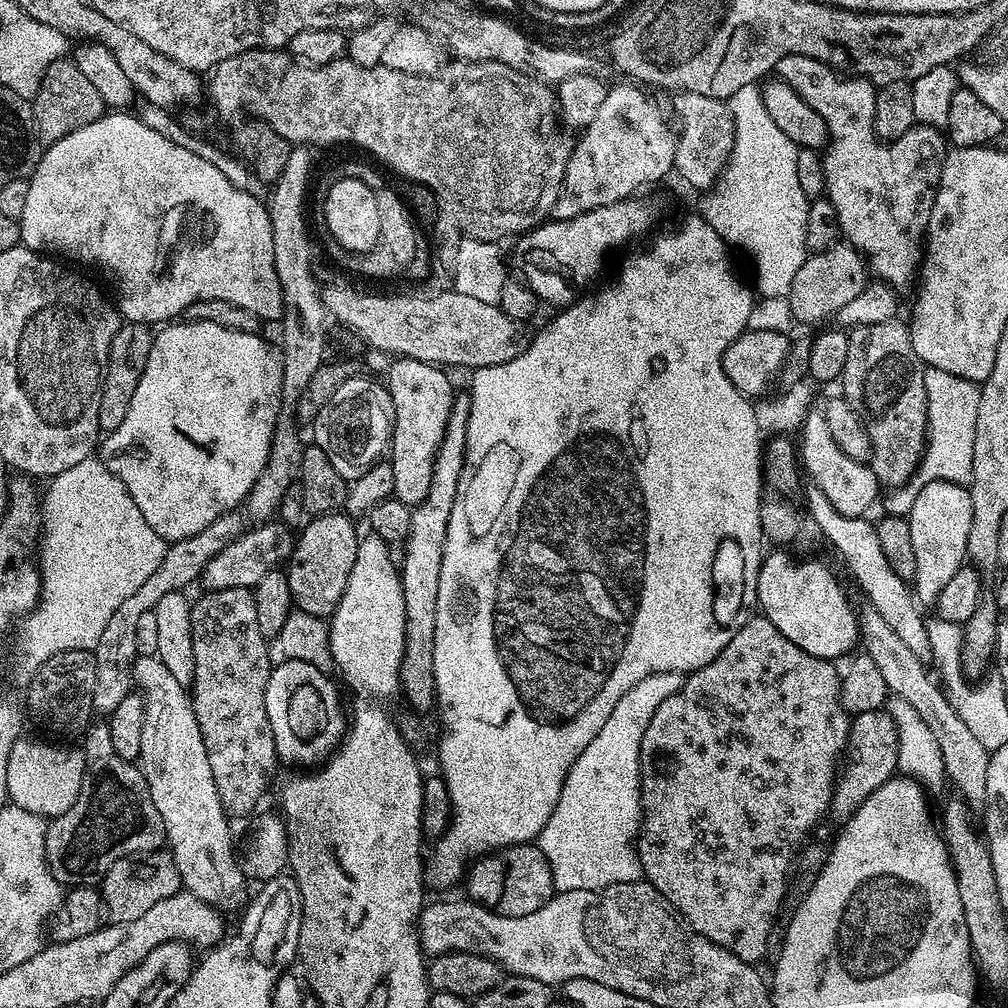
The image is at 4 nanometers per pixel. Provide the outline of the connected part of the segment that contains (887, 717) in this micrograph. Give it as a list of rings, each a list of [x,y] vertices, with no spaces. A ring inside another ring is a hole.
[[[866,710],[855,713],[848,726],[848,747],[846,749],[846,763],[839,773],[836,786],[832,791],[832,807],[830,820],[836,826],[847,824],[848,820],[862,806],[862,802],[878,786],[893,779],[898,772],[898,726],[895,718],[887,710]]]

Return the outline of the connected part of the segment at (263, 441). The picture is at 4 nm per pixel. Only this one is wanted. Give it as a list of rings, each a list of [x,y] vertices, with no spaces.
[[[172,322],[161,327],[152,337],[152,349],[148,355],[146,370],[138,382],[138,390],[134,390],[134,398],[130,398],[130,410],[126,410],[122,426],[107,433],[99,445],[98,459],[117,476],[122,486],[126,486],[126,490],[130,490],[130,498],[138,502],[138,510],[142,510],[142,518],[146,518],[150,530],[154,530],[154,534],[161,536],[166,542],[190,538],[198,534],[198,530],[206,530],[206,526],[210,526],[214,518],[235,511],[247,499],[254,482],[258,482],[258,474],[262,474],[266,466],[276,419],[282,411],[283,358],[281,353],[273,346],[272,349],[262,337],[263,335],[255,332],[239,332],[226,326],[214,326],[214,322]]]

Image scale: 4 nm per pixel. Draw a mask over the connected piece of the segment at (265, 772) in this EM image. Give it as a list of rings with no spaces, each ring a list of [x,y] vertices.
[[[231,588],[230,590],[218,590],[217,592],[205,591],[200,601],[192,604],[192,641],[194,642],[194,674],[190,685],[192,698],[192,709],[198,718],[198,726],[202,730],[202,738],[206,742],[206,750],[210,758],[210,770],[214,770],[214,782],[216,793],[224,804],[225,813],[248,812],[264,796],[272,775],[276,772],[278,757],[276,754],[276,743],[274,734],[270,730],[270,718],[266,718],[266,682],[270,678],[274,667],[268,658],[269,641],[265,640],[262,630],[258,630],[258,613],[254,610],[254,598],[247,588]]]

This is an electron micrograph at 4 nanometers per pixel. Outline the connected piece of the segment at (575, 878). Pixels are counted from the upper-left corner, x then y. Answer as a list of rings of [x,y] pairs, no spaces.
[[[659,672],[650,674],[650,678],[642,678],[642,682],[630,686],[626,694],[618,701],[618,706],[610,710],[610,718],[606,718],[606,726],[598,730],[594,742],[578,754],[574,766],[566,774],[566,782],[562,786],[562,794],[558,798],[558,806],[554,806],[554,814],[550,814],[550,822],[541,830],[538,843],[542,854],[550,862],[552,877],[557,889],[569,888],[607,888],[610,884],[625,884],[641,879],[640,855],[636,853],[636,842],[640,831],[642,813],[640,811],[640,747],[642,736],[646,734],[646,726],[650,718],[654,718],[654,710],[670,698],[678,690],[682,690],[685,673]]]

